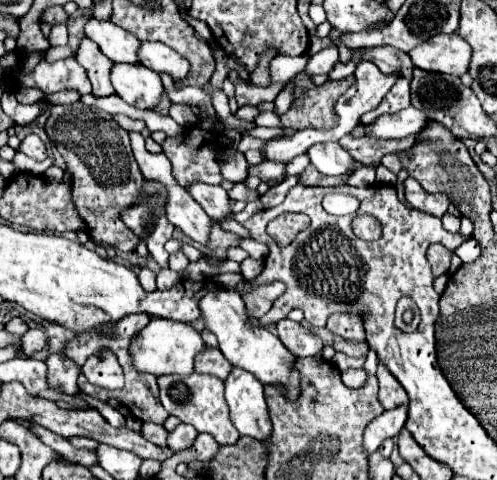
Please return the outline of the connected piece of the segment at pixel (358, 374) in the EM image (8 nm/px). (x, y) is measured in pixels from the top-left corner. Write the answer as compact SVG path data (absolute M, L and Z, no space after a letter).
M349 368L349 370L345 370L341 376L343 376L343 382L345 382L347 386L351 386L351 388L361 388L361 386L365 384L365 380L367 380L367 374L365 374L363 368L359 368L359 370Z

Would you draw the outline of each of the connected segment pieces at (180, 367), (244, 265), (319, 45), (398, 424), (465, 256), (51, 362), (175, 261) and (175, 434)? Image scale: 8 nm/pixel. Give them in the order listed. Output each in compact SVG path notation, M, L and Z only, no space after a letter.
M153 318L139 334L131 338L129 354L133 358L133 366L137 372L149 372L155 376L161 374L191 374L193 358L203 350L203 340L195 328L183 322L173 322L165 318Z
M245 258L241 262L241 274L251 280L255 278L255 274L259 274L259 270L263 270L263 262L261 260L253 260L253 258Z
M311 36L311 40L309 40L309 50L307 50L307 54L309 56L313 56L313 54L317 54L317 52L321 52L323 48L329 48L329 46L337 46L329 36L327 38L319 38L319 36Z
M405 406L385 410L381 416L371 420L367 424L365 436L363 436L363 450L367 452L367 456L377 452L383 440L395 438L399 434L399 430L405 426L405 420L407 420L407 408Z
M469 238L455 250L455 254L461 258L463 263L471 263L480 256L481 249L475 238Z
M63 352L51 354L45 362L47 362L47 374L49 374L47 380L51 380L51 384L63 384L63 392L73 396L79 390L77 388L79 366Z
M175 252L169 256L169 268L175 272L183 272L187 268L187 264L189 264L189 260L183 252Z
M179 424L167 438L167 446L173 448L173 452L179 452L183 448L189 448L197 436L197 430L191 424Z

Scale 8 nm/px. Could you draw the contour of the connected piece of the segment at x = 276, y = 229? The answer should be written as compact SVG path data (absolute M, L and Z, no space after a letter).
M281 214L267 224L267 234L277 240L277 244L289 244L301 228L307 226L307 216L303 214Z

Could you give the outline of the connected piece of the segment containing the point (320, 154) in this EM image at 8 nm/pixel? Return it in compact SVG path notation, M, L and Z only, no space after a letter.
M337 142L335 144L313 144L307 150L307 156L321 174L331 174L331 176L347 172L353 160Z

